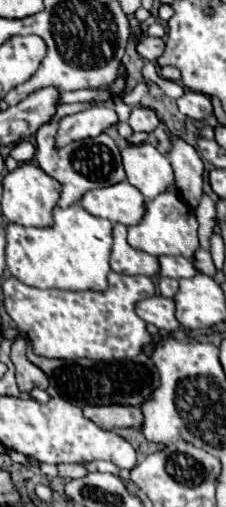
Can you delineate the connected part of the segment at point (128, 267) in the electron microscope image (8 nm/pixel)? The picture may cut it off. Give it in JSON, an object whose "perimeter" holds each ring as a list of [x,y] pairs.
{"perimeter":[[[114,224],[112,236],[114,236],[114,244],[112,244],[112,254],[110,254],[110,266],[114,272],[144,274],[144,276],[158,274],[158,258],[132,248],[126,242],[126,226],[124,224]]]}

